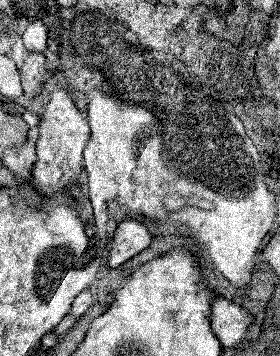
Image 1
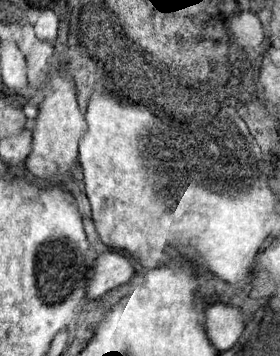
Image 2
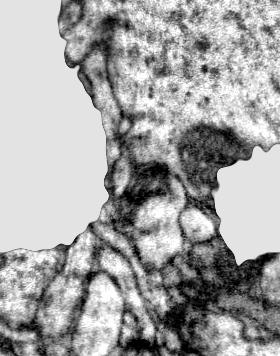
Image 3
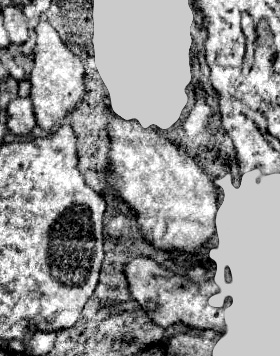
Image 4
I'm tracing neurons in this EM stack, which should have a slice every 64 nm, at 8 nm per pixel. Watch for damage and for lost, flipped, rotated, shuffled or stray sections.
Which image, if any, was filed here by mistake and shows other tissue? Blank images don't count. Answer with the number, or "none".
3

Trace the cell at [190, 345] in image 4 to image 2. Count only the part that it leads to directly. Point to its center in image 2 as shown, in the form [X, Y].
[226, 324]

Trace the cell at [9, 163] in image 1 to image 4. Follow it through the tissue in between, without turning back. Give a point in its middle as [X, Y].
[21, 119]

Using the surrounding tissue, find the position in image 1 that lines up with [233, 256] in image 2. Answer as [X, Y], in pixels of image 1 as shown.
[231, 254]

